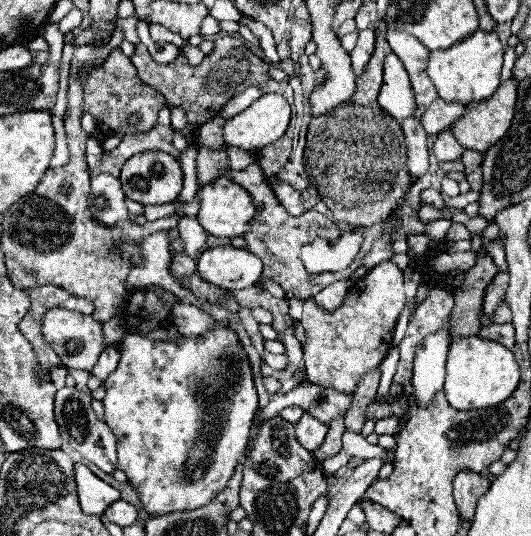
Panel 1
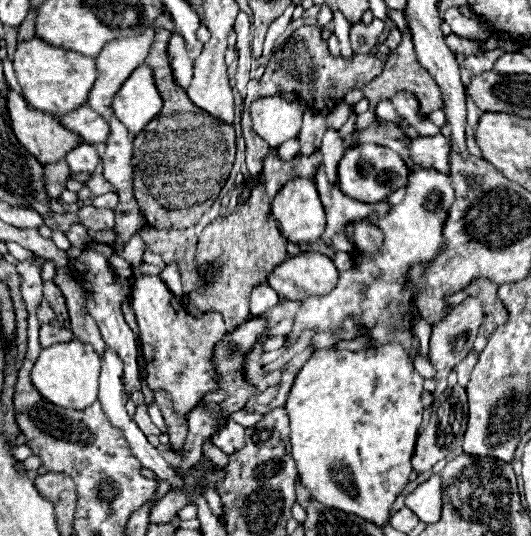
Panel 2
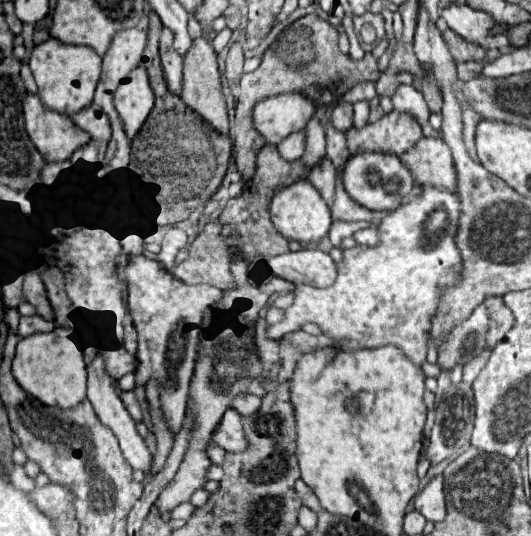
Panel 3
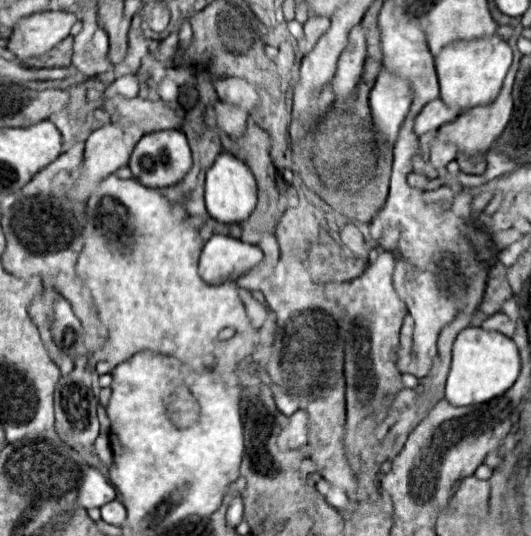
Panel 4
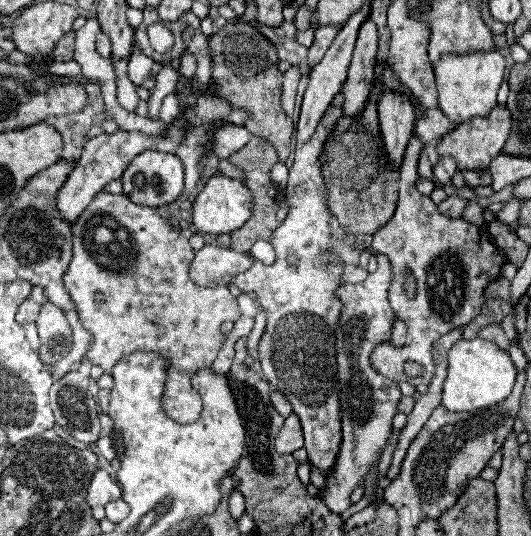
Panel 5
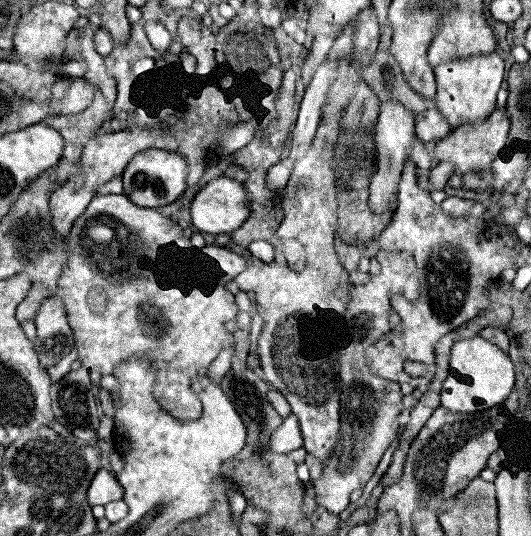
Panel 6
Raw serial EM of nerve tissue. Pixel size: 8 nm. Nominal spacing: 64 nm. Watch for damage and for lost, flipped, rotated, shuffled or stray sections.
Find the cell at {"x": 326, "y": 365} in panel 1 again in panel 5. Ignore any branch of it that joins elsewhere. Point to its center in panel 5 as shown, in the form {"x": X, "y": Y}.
{"x": 368, "y": 402}

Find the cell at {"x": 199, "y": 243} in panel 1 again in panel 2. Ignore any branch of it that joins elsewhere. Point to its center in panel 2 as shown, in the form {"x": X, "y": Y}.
{"x": 343, "y": 209}

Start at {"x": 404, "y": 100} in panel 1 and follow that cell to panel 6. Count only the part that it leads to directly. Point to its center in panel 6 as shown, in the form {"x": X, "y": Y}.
{"x": 395, "y": 131}

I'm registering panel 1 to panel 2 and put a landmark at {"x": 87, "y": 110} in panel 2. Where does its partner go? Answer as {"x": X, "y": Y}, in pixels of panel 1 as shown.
{"x": 438, "y": 104}

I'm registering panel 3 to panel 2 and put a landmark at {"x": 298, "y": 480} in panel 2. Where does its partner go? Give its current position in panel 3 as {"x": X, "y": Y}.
{"x": 305, "y": 485}

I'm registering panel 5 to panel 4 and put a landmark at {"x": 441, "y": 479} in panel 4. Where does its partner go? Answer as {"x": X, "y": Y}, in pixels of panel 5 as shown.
{"x": 447, "y": 481}

